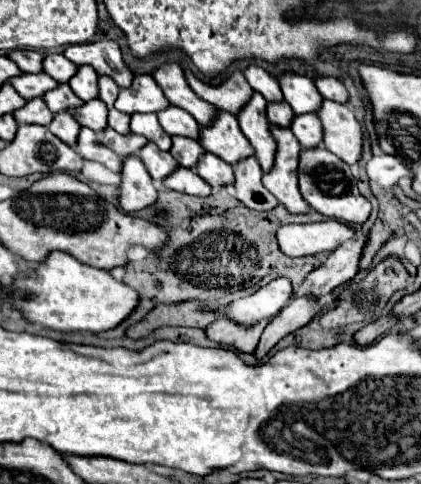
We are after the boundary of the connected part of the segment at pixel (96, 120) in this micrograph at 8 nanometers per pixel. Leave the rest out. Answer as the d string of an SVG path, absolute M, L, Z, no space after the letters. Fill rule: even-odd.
M90 100L80 108L70 110L74 118L78 118L78 122L86 128L92 128L94 132L102 132L108 122L106 122L106 104L102 100Z

